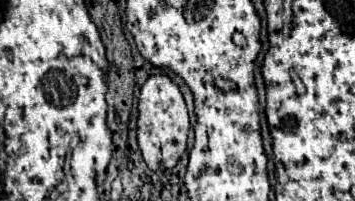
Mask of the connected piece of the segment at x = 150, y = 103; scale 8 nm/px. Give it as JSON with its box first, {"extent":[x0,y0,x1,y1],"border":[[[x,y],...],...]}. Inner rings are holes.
{"extent":[137,75,189,171],"border":[[[167,75],[149,77],[141,87],[139,119],[137,119],[137,141],[149,169],[171,171],[187,149],[187,133],[189,133],[189,113],[179,87]]]}

